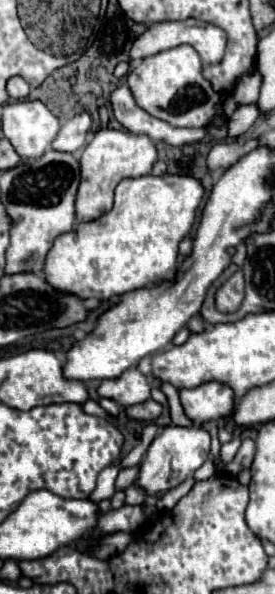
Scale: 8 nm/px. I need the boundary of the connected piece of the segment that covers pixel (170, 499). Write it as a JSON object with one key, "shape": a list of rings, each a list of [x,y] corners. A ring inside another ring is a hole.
{"shape":[[[187,478],[181,486],[169,490],[167,494],[163,494],[163,496],[157,500],[157,508],[159,508],[159,510],[173,510],[175,504],[179,502],[179,498],[185,496],[185,494],[191,490],[193,484],[195,484],[195,480],[193,480],[193,478]]]}

